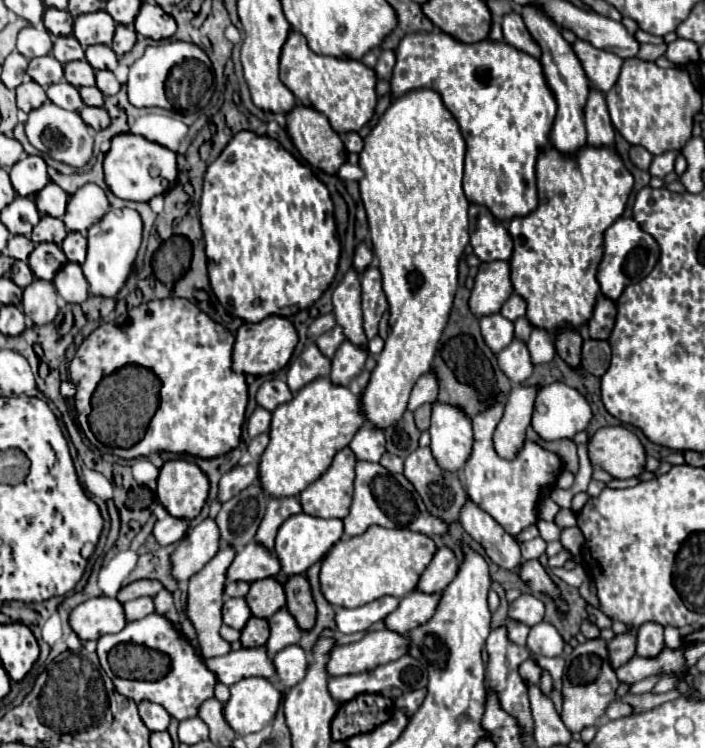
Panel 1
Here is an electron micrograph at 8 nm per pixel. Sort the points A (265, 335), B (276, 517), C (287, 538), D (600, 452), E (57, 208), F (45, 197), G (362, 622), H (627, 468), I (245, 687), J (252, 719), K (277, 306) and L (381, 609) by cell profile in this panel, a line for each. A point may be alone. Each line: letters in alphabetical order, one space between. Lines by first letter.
A
B
C
D H
E F
G L
I J
K

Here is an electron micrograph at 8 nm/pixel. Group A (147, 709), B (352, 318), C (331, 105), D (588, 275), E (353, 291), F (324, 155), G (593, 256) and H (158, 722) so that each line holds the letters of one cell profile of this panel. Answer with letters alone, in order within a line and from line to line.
A H
B E
C
D G
F

